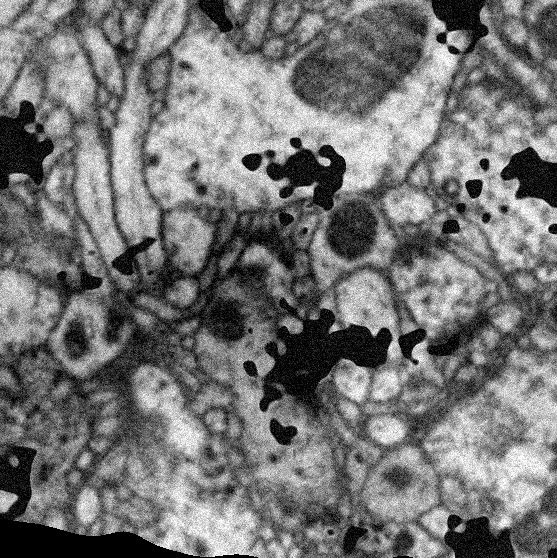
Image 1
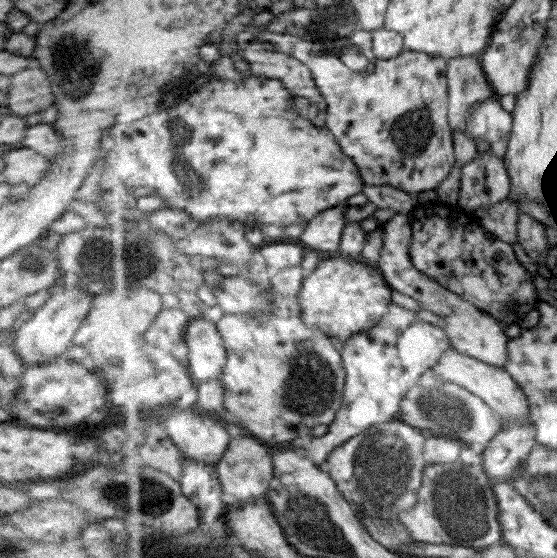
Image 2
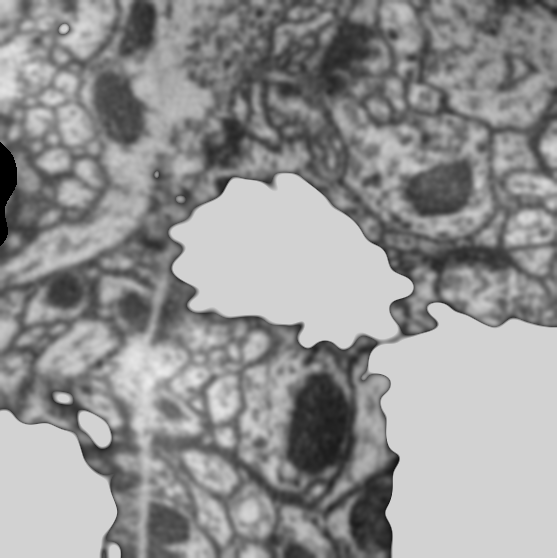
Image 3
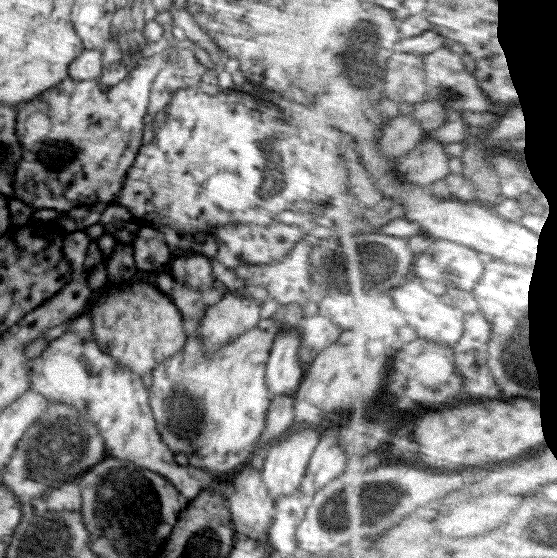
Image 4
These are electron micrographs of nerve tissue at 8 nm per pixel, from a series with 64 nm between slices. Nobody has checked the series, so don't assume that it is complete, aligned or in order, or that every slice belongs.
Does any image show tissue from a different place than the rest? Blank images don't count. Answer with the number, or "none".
1

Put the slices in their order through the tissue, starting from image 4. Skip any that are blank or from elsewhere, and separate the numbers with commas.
4, 2, 3

